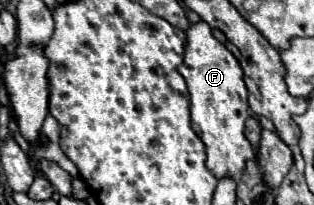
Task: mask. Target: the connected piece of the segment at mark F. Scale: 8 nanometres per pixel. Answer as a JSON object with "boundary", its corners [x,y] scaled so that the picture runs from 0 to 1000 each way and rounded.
{"boundary":[[[659,107],[608,117],[589,156],[589,293],[570,361],[589,380],[608,459],[608,605],[659,732],[659,820],[691,878],[774,849],[787,780],[806,771],[806,712],[780,673],[780,585],[793,576],[787,429],[755,283],[678,176]]]}

